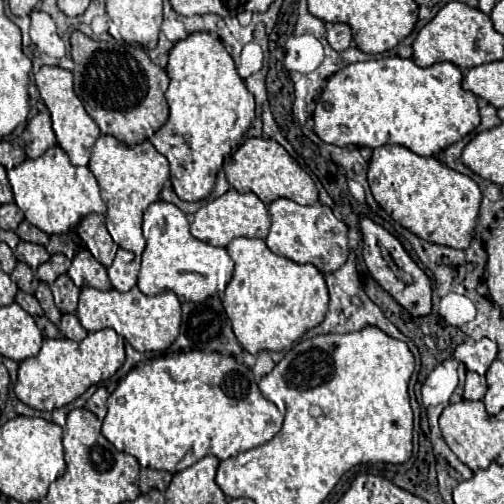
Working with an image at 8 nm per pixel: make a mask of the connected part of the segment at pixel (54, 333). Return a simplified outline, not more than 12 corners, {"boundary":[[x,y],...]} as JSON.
{"boundary":[[36,317],[46,337],[60,337],[60,331],[46,317]]}

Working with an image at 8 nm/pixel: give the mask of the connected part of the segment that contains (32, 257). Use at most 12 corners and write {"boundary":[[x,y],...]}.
{"boundary":[[20,241],[16,259],[36,269],[50,259],[42,245]]}

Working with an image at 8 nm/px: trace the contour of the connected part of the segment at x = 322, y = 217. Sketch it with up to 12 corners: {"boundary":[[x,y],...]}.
{"boundary":[[320,203],[268,207],[272,253],[322,273],[348,259],[348,227]]}

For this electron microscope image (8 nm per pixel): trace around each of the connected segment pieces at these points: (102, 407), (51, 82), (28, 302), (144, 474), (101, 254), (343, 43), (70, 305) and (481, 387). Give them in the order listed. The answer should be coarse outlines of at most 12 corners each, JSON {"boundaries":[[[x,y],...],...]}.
{"boundaries":[[[106,387],[88,399],[86,409],[90,409],[98,419],[107,413],[109,392]],[[44,65],[34,79],[58,145],[88,165],[100,129],[72,73]],[[18,291],[16,303],[30,315],[44,315],[34,295]],[[156,469],[140,471],[140,491],[166,491],[172,473]],[[92,213],[78,225],[90,253],[110,267],[118,251],[106,217]],[[328,25],[328,43],[344,51],[352,43],[350,27]],[[68,275],[50,285],[62,313],[76,311],[80,289]],[[468,371],[464,399],[478,401],[486,395],[482,377]]]}

